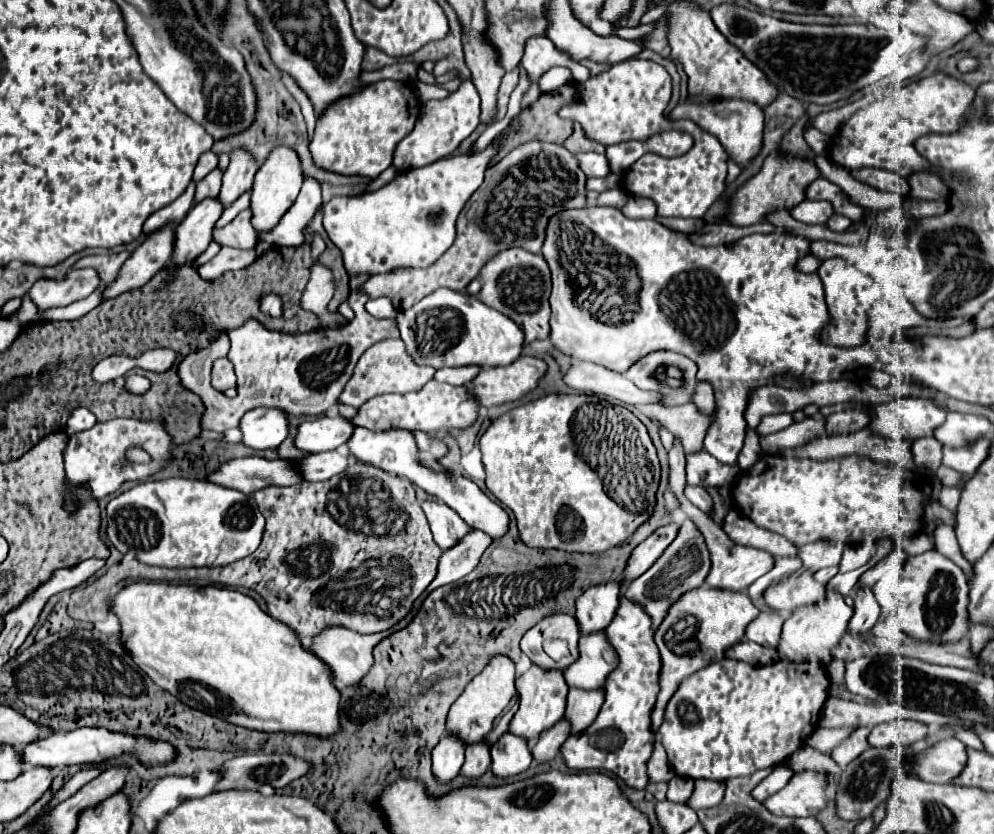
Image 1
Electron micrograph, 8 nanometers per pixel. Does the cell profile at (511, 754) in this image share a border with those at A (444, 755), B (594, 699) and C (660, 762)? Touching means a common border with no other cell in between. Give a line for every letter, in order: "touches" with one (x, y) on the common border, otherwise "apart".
A: apart
B: apart
C: apart

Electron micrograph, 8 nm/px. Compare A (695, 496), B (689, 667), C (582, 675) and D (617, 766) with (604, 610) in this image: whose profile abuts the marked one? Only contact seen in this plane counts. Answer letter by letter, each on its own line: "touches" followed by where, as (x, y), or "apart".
A: apart
B: apart
C: touches (593, 632)
D: touches (615, 612)

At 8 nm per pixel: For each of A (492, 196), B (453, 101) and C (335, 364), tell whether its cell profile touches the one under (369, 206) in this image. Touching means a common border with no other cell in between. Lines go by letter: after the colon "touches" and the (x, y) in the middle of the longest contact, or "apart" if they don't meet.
A: touches (449, 246)
B: touches (426, 165)
C: touches (360, 275)

